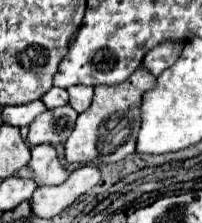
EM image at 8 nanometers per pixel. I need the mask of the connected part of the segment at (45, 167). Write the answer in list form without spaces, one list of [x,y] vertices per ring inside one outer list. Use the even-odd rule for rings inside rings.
[[[42,144],[32,148],[32,158],[28,166],[20,168],[16,176],[30,178],[38,186],[58,186],[68,178],[68,170],[62,168],[62,164],[58,162],[56,150],[48,144]]]

